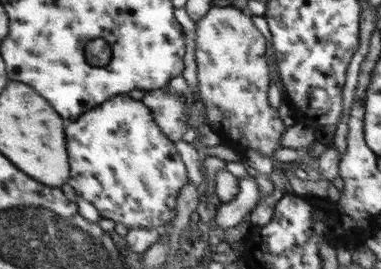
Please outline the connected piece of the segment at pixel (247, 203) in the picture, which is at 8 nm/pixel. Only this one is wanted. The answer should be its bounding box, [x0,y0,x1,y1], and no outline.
[215,178,263,230]

